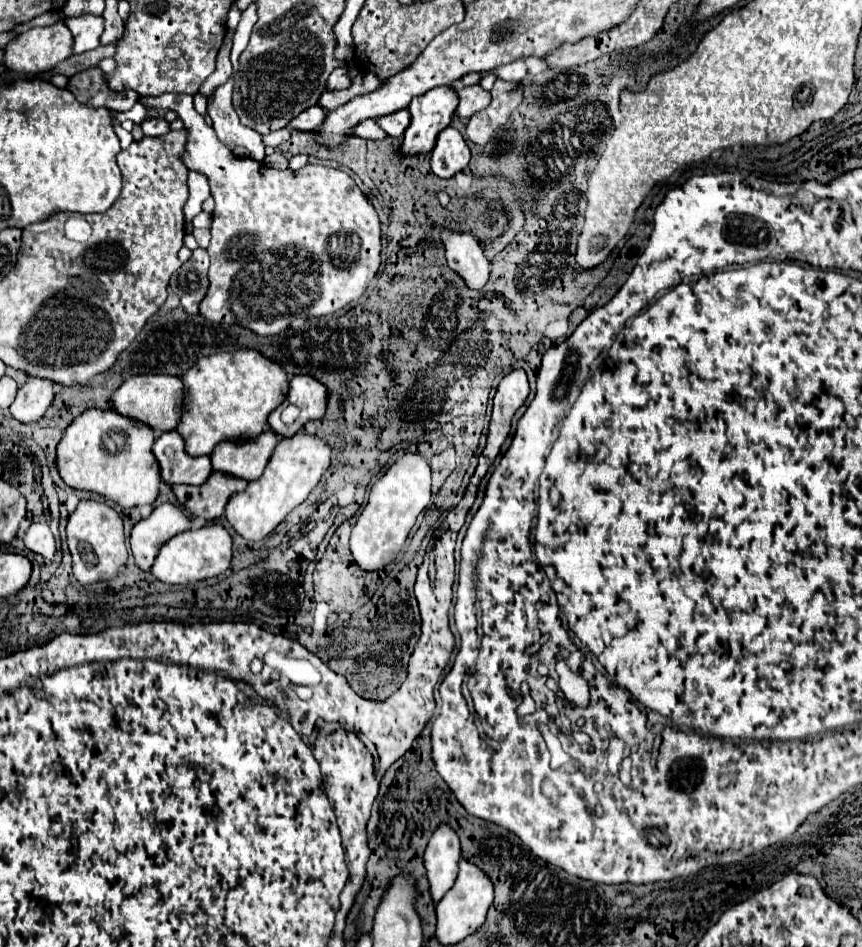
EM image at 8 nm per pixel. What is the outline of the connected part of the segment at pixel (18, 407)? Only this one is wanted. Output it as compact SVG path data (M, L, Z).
M28 376L26 384L18 388L16 400L10 406L10 414L20 422L34 422L44 416L54 398L54 382Z

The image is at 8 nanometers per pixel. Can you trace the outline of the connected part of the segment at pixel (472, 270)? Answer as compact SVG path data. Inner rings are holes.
M442 228L442 244L446 250L446 260L452 270L456 270L470 288L482 288L488 282L490 260L484 254L480 242L472 232L456 232Z

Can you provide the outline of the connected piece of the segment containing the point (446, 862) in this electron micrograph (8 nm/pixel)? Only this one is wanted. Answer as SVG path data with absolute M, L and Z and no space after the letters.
M446 822L438 824L424 854L426 876L430 882L430 892L434 902L438 902L454 884L460 858L462 856L460 856L458 834Z

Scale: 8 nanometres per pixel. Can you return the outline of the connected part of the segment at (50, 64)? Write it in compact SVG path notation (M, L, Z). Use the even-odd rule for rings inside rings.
M60 20L52 26L46 28L30 28L28 32L16 36L10 44L4 48L4 64L8 70L20 72L20 74L30 74L30 76L40 76L42 72L48 72L50 68L56 68L62 60L72 56L72 46L74 46L74 36L70 28L66 28L66 22Z

